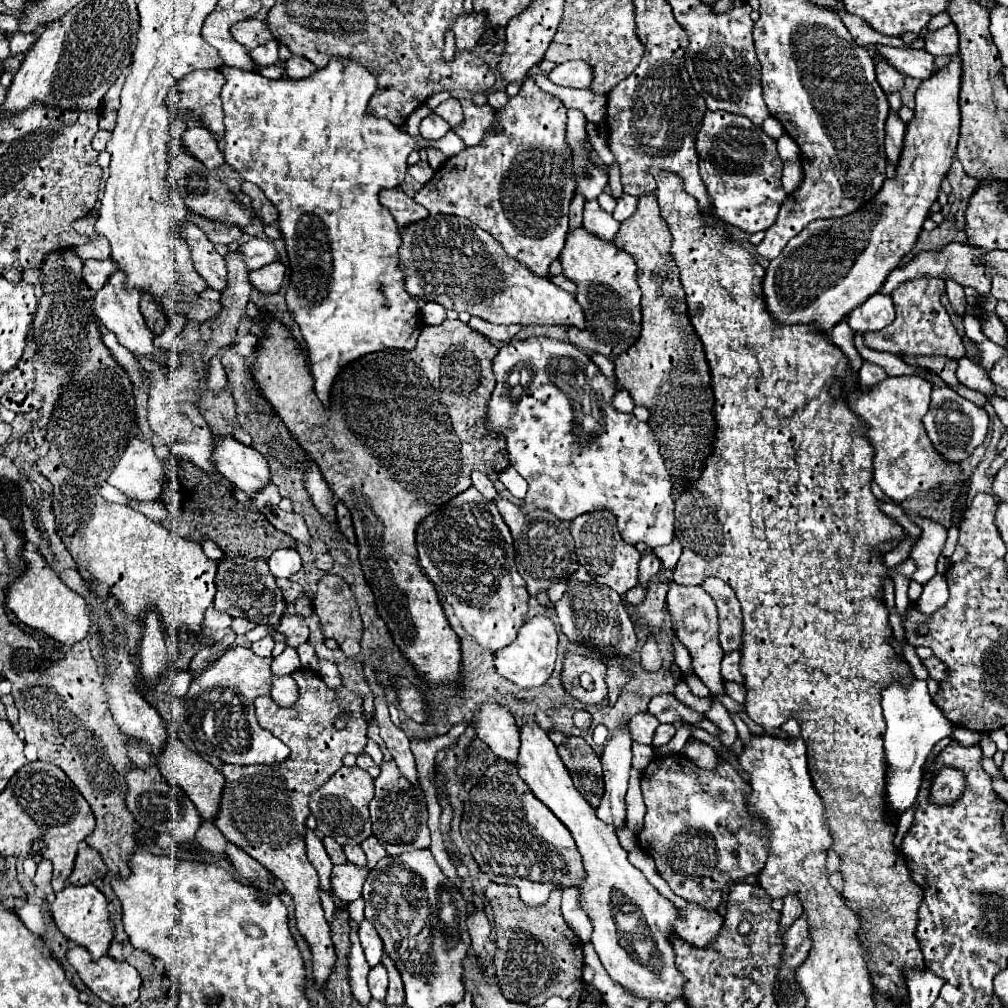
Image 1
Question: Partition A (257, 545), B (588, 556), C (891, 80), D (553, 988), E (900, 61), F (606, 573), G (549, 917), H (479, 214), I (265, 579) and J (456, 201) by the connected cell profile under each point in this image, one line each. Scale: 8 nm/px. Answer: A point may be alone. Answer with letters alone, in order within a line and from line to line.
A
B F
C
D G
E
H J
I

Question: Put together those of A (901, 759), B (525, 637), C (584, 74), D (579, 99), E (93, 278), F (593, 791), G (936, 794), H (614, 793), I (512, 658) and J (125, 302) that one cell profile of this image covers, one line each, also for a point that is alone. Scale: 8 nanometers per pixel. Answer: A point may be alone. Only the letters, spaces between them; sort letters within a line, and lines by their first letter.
A
B I
C
D
E
F
G
H
J

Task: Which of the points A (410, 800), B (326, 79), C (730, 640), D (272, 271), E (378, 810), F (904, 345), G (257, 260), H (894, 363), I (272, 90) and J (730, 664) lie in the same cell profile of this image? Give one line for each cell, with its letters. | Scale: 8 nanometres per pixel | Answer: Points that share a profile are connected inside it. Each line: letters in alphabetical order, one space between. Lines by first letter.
A E
B I
C
D
F
G
H
J

